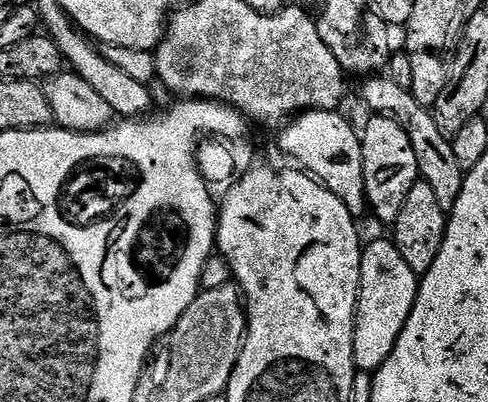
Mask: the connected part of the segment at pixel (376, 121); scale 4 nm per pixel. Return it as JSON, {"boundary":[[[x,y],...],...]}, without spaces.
{"boundary":[[[373,113],[368,117],[365,131],[363,127],[360,132],[365,193],[371,204],[371,215],[373,211],[375,218],[392,225],[399,217],[399,209],[403,209],[403,201],[407,201],[407,193],[419,182],[421,170],[407,129],[392,115]]]}

